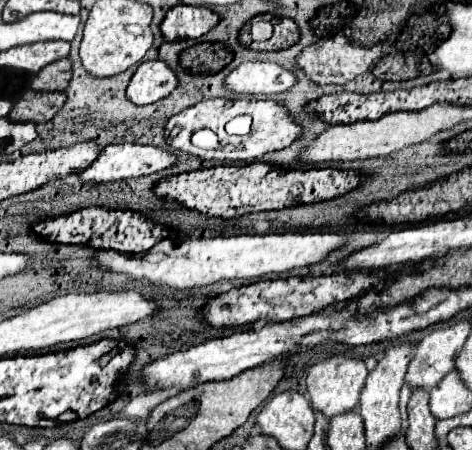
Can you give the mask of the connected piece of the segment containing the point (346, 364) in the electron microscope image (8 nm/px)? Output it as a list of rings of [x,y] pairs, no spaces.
[[[333,356],[325,362],[315,364],[307,374],[307,394],[313,410],[325,414],[327,418],[333,418],[337,414],[347,414],[357,408],[359,392],[365,386],[367,378],[367,366],[361,360],[351,360],[345,356]]]

